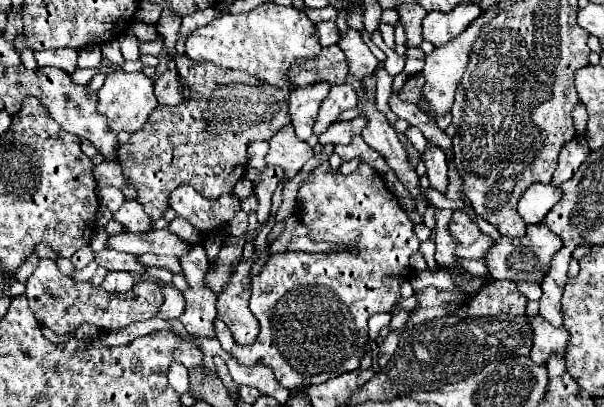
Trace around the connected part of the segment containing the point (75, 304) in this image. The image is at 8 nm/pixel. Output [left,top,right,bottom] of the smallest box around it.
[26,260,164,334]

